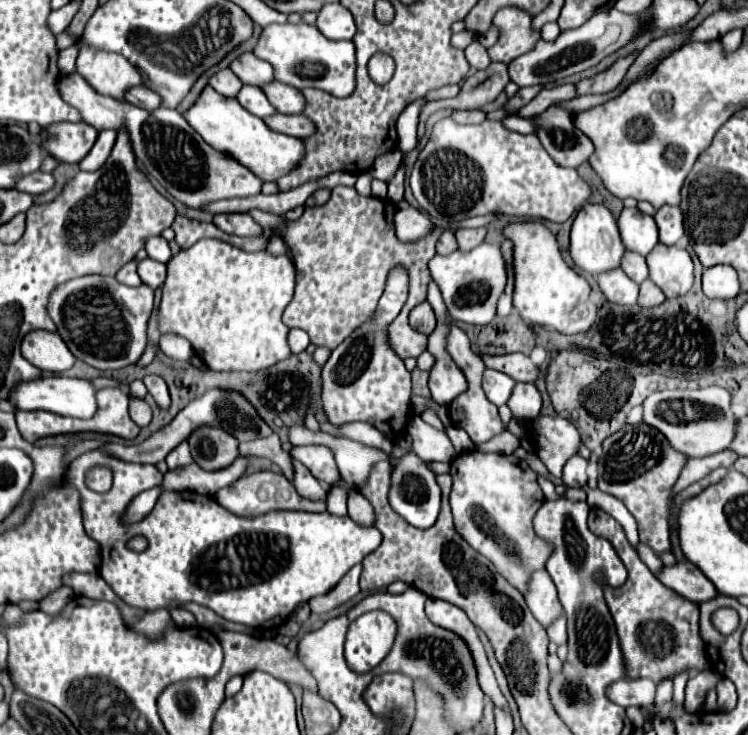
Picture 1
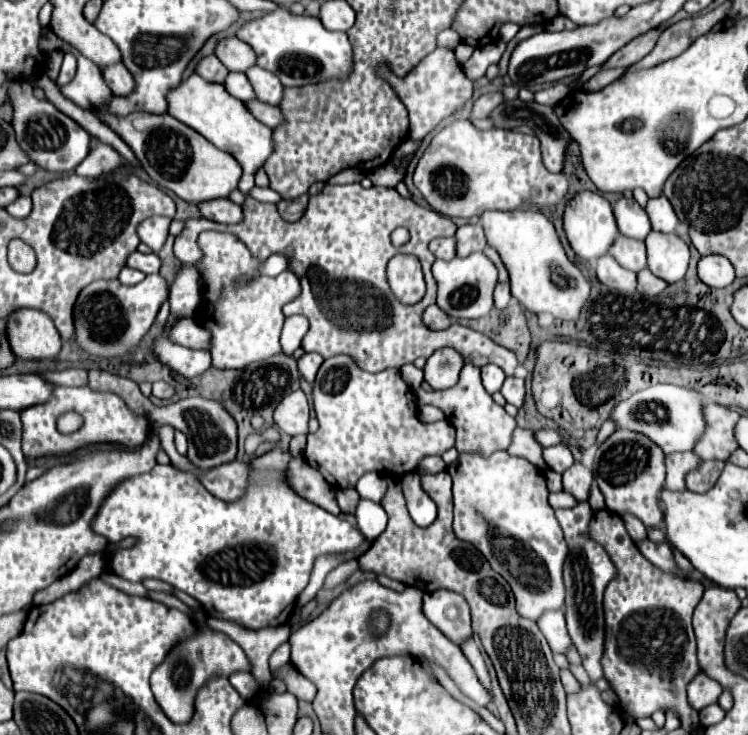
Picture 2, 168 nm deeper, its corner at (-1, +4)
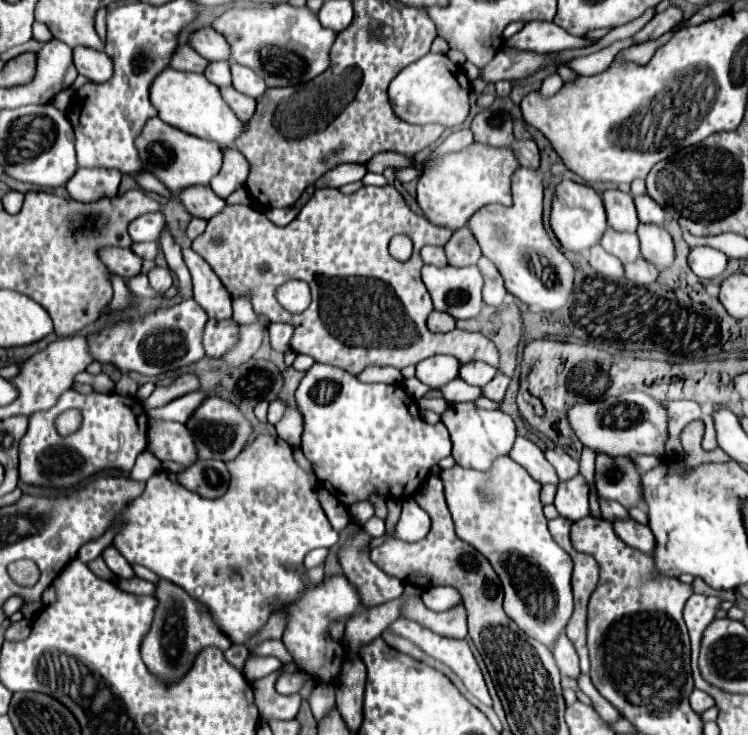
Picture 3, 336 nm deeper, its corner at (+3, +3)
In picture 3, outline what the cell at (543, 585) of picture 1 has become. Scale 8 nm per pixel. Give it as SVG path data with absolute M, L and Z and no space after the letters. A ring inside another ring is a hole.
M562 634L562 636L556 640L554 660L556 660L556 664L558 664L562 676L568 676L568 678L578 680L578 676L580 676L578 654L576 654L572 642L568 642L568 636L566 636L566 634Z

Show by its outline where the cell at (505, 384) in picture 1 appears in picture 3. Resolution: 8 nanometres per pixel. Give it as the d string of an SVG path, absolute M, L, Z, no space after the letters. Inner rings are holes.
M468 362L468 364L462 364L460 366L460 378L472 386L484 386L488 384L494 376L496 376L496 368L494 366L488 366L486 362Z

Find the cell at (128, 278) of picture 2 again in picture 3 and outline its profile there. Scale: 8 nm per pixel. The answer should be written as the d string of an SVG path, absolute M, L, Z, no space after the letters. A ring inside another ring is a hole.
M138 274L134 278L128 280L128 286L132 292L136 292L138 296L148 296L148 298L156 298L156 296L162 296L162 294L156 294L152 288L150 288L150 282L144 274Z

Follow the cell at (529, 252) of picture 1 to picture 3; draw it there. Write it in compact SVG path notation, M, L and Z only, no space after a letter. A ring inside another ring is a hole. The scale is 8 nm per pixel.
M520 166L512 174L512 206L504 208L498 204L488 204L488 206L480 208L468 220L468 228L472 230L474 238L478 240L482 256L490 258L496 264L498 272L504 278L504 286L510 294L514 294L516 298L520 298L524 304L532 306L534 310L542 310L542 312L554 312L554 310L560 310L560 306L564 306L564 302L568 300L568 294L572 292L572 286L574 286L574 282L572 282L574 268L566 260L566 256L552 244L552 240L548 238L548 234L542 226L542 176L538 170Z

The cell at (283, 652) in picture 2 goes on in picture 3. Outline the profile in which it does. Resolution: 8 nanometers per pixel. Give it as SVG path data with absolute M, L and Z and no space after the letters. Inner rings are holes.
M248 656L242 668L242 674L248 682L256 682L258 678L272 674L278 668L282 668L282 662L274 656Z

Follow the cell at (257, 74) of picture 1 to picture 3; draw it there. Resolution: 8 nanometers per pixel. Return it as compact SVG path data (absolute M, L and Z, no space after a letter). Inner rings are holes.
M200 28L190 34L188 44L208 62L214 60L228 60L228 42L224 42L222 34L216 34L216 30Z

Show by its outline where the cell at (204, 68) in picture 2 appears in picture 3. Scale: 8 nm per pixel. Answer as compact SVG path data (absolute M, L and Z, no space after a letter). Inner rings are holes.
M178 46L170 60L172 60L170 64L174 70L184 70L184 72L198 72L200 74L208 66L208 62L200 54L196 54L190 46Z

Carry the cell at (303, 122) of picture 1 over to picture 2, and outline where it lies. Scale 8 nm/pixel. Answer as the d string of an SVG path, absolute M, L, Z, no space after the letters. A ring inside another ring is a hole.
M252 101L252 105L246 105L246 107L254 113L254 117L258 121L262 121L264 125L268 125L272 129L276 129L278 125L284 123L282 111L278 107L274 107L274 105L268 105L268 103L262 103L262 101Z

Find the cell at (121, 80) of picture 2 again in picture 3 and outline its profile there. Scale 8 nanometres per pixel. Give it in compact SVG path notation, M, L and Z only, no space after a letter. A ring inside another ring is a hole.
M76 46L74 48L74 66L78 74L86 76L92 82L106 82L112 76L112 60L106 56L106 52Z

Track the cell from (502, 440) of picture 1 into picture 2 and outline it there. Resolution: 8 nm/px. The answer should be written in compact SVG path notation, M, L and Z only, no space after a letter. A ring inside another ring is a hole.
M516 427L514 435L512 435L512 445L508 447L508 453L516 455L516 457L524 457L524 459L536 463L538 469L546 467L544 459L542 459L542 447L534 441L534 433L532 431Z

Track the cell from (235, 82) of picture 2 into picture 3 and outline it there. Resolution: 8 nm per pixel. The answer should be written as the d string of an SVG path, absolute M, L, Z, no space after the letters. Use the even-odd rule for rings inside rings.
M212 62L208 70L204 70L204 76L216 84L216 86L230 86L230 64L224 62Z

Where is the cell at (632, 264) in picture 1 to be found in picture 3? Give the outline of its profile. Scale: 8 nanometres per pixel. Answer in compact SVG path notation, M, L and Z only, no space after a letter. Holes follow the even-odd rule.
M606 228L600 244L606 252L614 254L622 264L640 258L640 242L632 232L616 232L612 228Z

